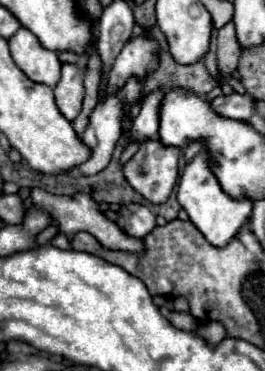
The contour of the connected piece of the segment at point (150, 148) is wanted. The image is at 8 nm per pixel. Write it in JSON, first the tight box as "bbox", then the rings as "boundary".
{"bbox":[124,140,180,204],"boundary":[[[144,140],[138,148],[138,152],[126,162],[124,166],[124,178],[128,180],[128,184],[142,194],[146,200],[150,200],[152,204],[164,204],[176,182],[178,182],[178,164],[180,164],[180,150],[172,148],[172,146],[164,146],[158,140]]]}

